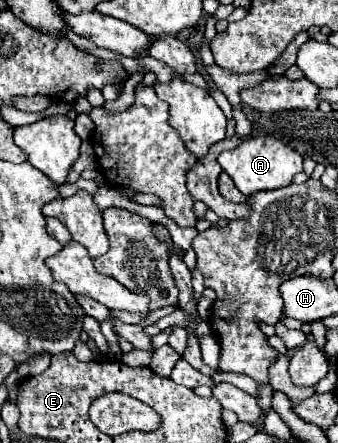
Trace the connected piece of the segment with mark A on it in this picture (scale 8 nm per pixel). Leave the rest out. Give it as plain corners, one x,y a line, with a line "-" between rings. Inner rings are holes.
259,136
259,138
249,138
235,150
223,152
219,158
219,164
223,172
231,176
235,186
245,194
251,196
261,190
275,190
291,184
293,176
303,170
303,156
283,144
281,140
275,140
271,136

